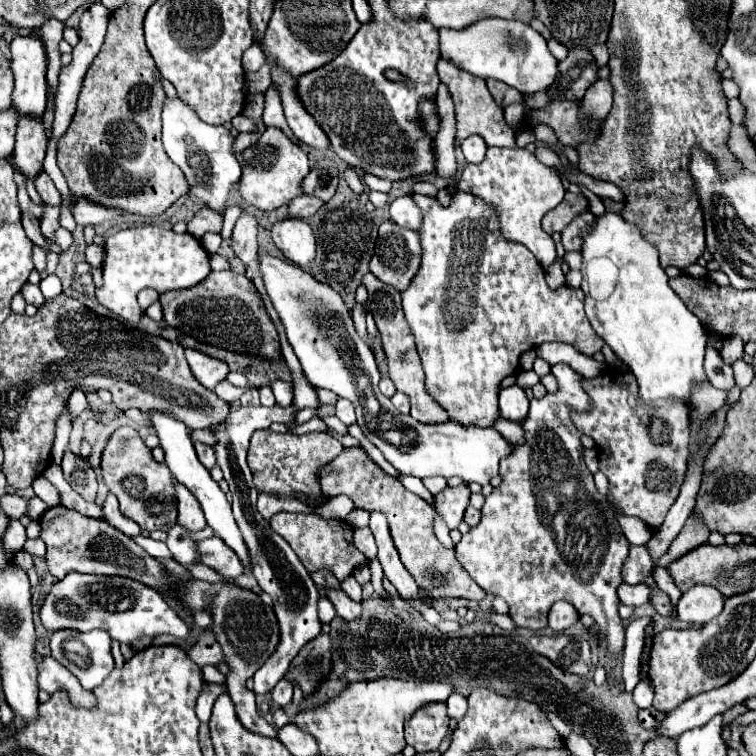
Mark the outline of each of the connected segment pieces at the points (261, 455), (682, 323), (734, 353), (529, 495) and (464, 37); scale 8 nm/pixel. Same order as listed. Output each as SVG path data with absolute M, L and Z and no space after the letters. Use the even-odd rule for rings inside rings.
M270 429L256 431L250 439L248 463L252 463L254 483L260 493L272 495L276 499L298 499L300 495L312 499L324 499L324 491L320 487L320 471L328 465L336 455L342 453L342 443L328 431L324 433L274 433Z
M606 213L596 217L594 231L584 235L582 257L582 291L586 295L586 315L592 323L592 329L634 373L640 387L640 399L644 403L676 399L694 409L694 387L708 383L704 371L706 331L700 319L668 285L668 275L658 263L658 251L654 245L644 241L636 225L626 223L616 213ZM602 257L610 259L618 267L618 281L612 285L606 297L596 295L596 287L590 283L588 275L588 263Z
M728 337L724 339L724 349L722 349L722 359L726 363L732 363L736 359L740 359L744 353L744 341L740 341L738 337Z
M566 363L554 365L552 375L558 381L558 391L546 393L540 401L530 401L530 413L522 423L524 445L516 445L512 455L500 461L502 483L486 497L480 523L472 527L466 535L462 535L462 541L456 545L456 559L486 593L500 595L508 603L510 617L516 627L526 627L534 631L544 629L548 625L546 615L550 607L556 601L566 599L576 607L578 615L590 615L596 621L608 655L612 661L616 661L624 649L624 623L618 615L620 599L616 595L616 589L622 583L620 569L622 561L628 555L628 541L626 537L622 537L620 529L616 529L618 523L608 509L606 499L598 491L594 491L592 473L586 465L582 465L582 433L572 423L572 413L588 413L592 405L588 393L582 387L582 377ZM576 499L580 499L580 507L564 507Z
M500 17L480 19L460 31L440 29L440 57L480 79L502 81L522 95L546 91L558 73L558 63L538 31L526 23Z

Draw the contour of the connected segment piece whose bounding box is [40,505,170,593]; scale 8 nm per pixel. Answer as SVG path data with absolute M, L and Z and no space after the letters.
M64 505L48 509L40 517L40 539L46 543L46 563L56 581L64 575L76 573L94 573L94 575L120 575L142 581L148 587L154 587L162 593L162 587L168 587L170 579L156 559L152 559L142 547L138 547L128 535L114 529L110 523L100 519L90 519L78 511L66 509Z

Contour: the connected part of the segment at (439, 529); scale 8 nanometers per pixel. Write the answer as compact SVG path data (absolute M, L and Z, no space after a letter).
M436 515L434 517L434 533L436 533L436 537L438 537L438 541L444 545L444 547L450 547L450 549L454 549L454 543L452 543L452 539L450 539L450 529L444 525L444 521L442 521L442 517L440 515Z

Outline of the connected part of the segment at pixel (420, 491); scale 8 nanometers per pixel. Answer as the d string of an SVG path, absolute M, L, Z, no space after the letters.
M398 475L398 481L408 489L408 491L412 491L412 493L416 493L416 495L420 495L422 499L426 499L430 505L432 505L432 493L424 487L424 483L420 481L420 479L416 479L416 477L410 477L410 475Z

